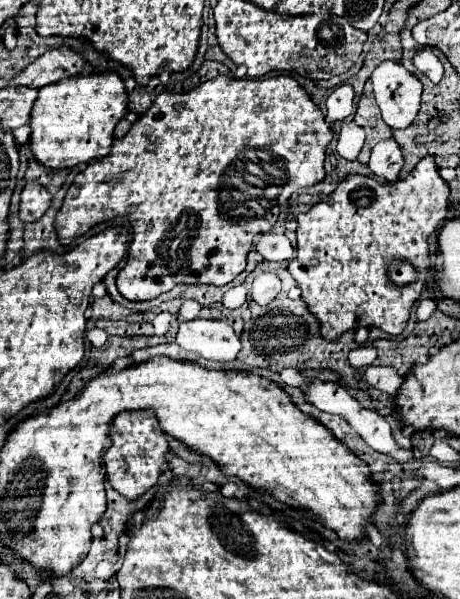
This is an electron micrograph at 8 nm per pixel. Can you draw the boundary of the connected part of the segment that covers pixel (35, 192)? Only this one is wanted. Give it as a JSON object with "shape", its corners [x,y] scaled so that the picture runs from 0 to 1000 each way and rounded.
{"shape":[[[67,302],[46,319],[46,346],[41,346],[41,366],[54,372],[85,369],[93,356],[107,349],[115,336],[115,326],[80,302]]]}

